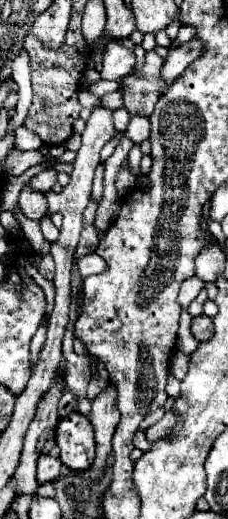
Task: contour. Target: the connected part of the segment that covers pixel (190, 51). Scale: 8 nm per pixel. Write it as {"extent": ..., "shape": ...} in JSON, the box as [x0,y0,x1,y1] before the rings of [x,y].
{"extent":[162,38,202,84],"shape":[[[192,38],[186,44],[180,44],[176,48],[168,50],[166,56],[166,64],[162,68],[162,78],[166,84],[172,84],[174,78],[178,78],[182,74],[182,70],[186,70],[186,66],[190,66],[190,62],[194,62],[198,56],[202,56],[202,44]]]}

